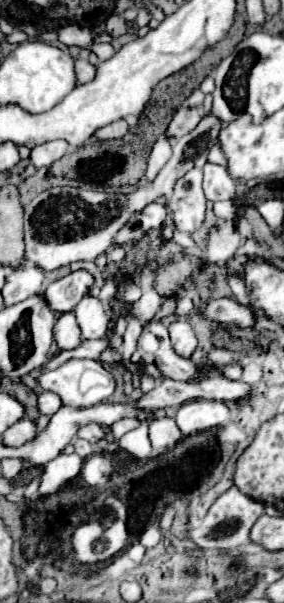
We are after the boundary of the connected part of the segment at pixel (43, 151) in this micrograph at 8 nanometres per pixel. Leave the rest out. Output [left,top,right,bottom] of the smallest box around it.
[31,140,69,170]

